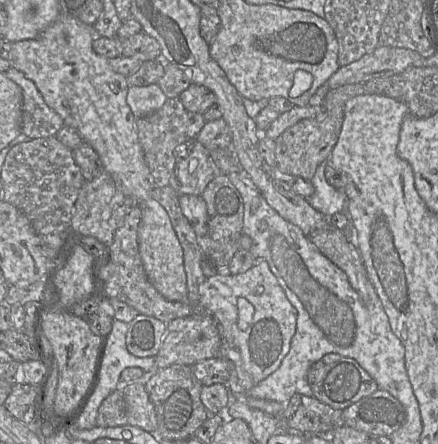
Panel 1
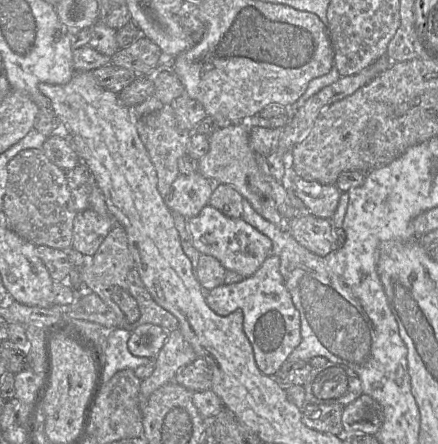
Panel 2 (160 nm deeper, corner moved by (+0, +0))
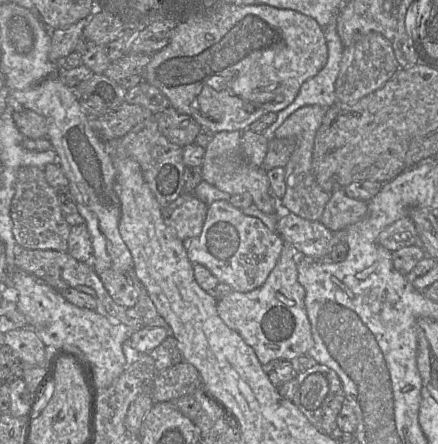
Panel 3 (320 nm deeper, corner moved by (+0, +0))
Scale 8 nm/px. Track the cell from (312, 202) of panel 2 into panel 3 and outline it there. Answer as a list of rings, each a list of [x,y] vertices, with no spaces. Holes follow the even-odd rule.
[[[344,190],[331,194],[320,222],[330,231],[337,232],[361,221],[367,213],[367,202],[348,197]]]

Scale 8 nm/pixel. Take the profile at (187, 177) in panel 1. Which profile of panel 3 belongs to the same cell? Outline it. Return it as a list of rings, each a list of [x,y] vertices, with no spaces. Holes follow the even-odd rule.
[[[182,193],[162,208],[162,218],[169,229],[182,241],[201,234],[208,206],[193,193]]]

